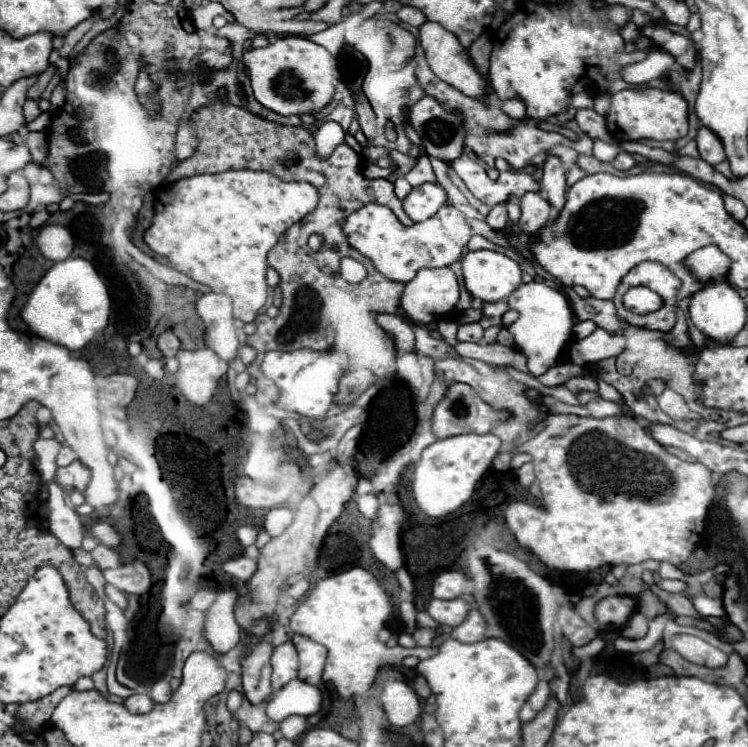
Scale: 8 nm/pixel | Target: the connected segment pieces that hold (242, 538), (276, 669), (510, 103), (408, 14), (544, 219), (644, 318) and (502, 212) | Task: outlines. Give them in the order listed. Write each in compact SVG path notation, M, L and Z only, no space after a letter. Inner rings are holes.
M239 526L237 528L237 538L243 546L251 546L251 544L255 544L255 538L257 538L259 530L261 528L255 528L255 526Z
M291 642L277 646L271 656L271 666L273 666L273 676L271 676L273 690L283 688L283 684L289 684L293 678L297 678L299 660L297 660L295 646Z
M517 98L505 100L501 108L503 108L505 114L509 114L509 116L515 118L515 120L523 120L523 118L525 118L525 104L523 104L521 100L517 100Z
M403 6L399 12L397 12L397 16L399 16L399 20L401 22L407 22L407 24L411 24L411 26L421 26L427 18L423 16L423 12L419 12L417 8L413 8L413 6Z
M527 192L521 198L521 220L519 228L525 232L525 236L535 234L539 228L543 228L553 216L551 204L543 198L541 192Z
M621 284L619 290L617 290L617 296L613 298L615 306L617 306L617 314L619 318L627 320L629 324L635 324L635 326L643 326L643 328L653 328L653 330L665 330L669 332L675 324L675 304L677 300L675 298L665 298L663 300L663 306L655 312L649 312L649 314L635 314L631 310L627 310L621 302L623 302L623 294L627 292L625 288L627 284Z
M501 202L491 208L491 212L487 214L487 224L495 230L501 230L507 224L507 202Z

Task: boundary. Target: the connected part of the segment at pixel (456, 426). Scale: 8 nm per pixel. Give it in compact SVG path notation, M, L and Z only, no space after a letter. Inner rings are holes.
M453 384L433 414L433 434L449 438L455 434L487 434L495 418L507 418L505 412L495 412L467 384Z

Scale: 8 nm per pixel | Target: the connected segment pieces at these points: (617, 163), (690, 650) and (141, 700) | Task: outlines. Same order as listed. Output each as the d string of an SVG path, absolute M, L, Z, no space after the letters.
M621 152L621 154L613 160L613 166L615 166L617 170L627 172L627 170L631 170L631 168L635 166L635 158L633 158L629 152Z
M675 634L669 638L669 646L679 652L685 660L709 668L721 668L727 664L727 654L721 652L719 648L711 646L699 636L689 636L689 634Z
M133 694L133 696L129 696L129 698L123 702L123 706L125 706L129 712L145 714L145 712L149 712L149 710L155 706L155 702L153 702L147 694Z

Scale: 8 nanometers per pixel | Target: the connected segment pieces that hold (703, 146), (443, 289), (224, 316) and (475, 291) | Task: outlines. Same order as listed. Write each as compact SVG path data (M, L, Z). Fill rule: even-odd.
M709 128L699 130L699 134L697 134L697 150L699 150L701 160L705 160L711 166L715 166L715 164L725 160L723 144L719 142L719 138Z
M449 266L421 268L417 276L405 284L401 308L413 322L431 322L439 314L447 314L459 302L459 284Z
M203 294L197 300L197 314L205 324L205 342L223 360L233 360L239 350L239 340L233 326L231 298L225 294Z
M467 252L461 264L465 288L473 298L479 298L481 302L505 300L523 282L519 264L499 252Z

